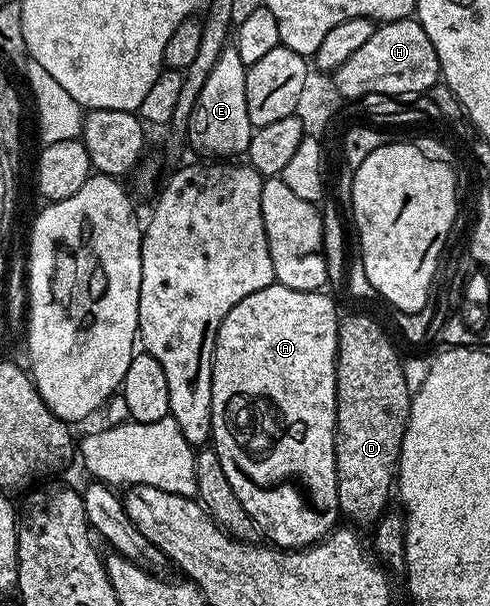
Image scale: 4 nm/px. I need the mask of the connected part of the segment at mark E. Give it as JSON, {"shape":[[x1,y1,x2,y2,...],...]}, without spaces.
{"shape":[[228,42,220,52,219,60,208,73,203,92,197,98,197,106,189,118,186,138,190,151,210,158,235,158,244,155,250,146,254,127,247,115,246,72,239,57,236,43]]}

